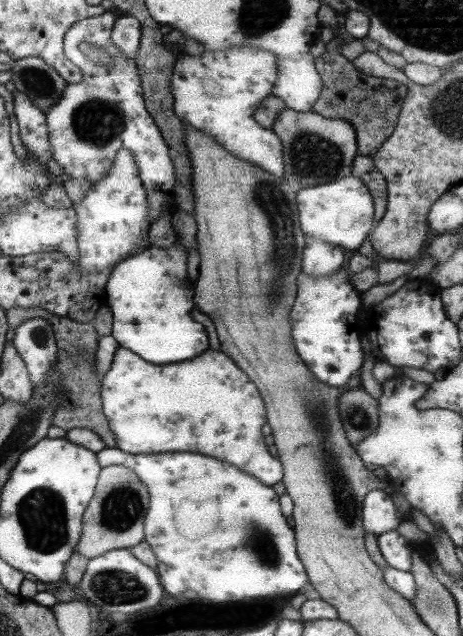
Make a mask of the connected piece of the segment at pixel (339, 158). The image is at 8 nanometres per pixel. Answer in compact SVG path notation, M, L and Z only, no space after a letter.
M285 108L279 112L274 132L283 140L284 168L287 179L293 179L299 189L323 185L351 175L353 159L359 155L356 130L347 121L329 121L316 111L298 112Z

